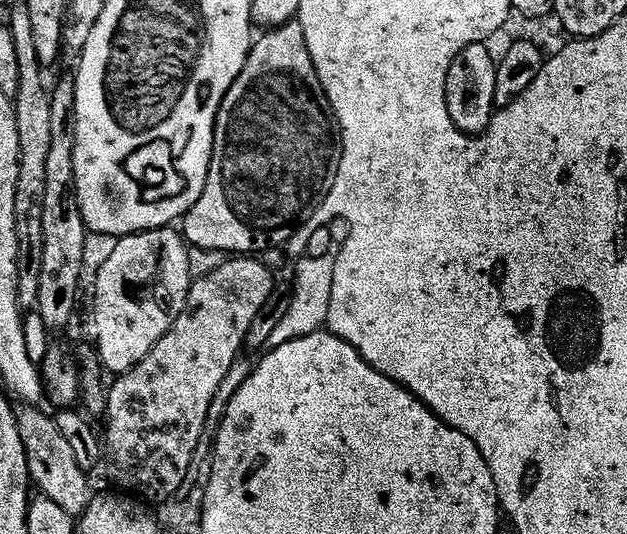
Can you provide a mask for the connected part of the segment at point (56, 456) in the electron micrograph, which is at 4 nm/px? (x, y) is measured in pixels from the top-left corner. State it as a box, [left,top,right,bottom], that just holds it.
[16,406,89,516]

